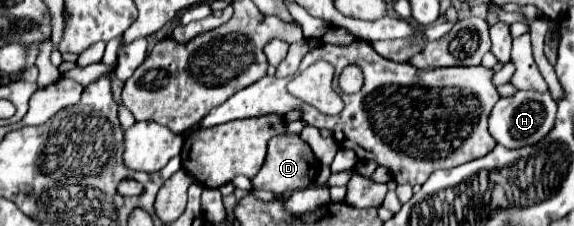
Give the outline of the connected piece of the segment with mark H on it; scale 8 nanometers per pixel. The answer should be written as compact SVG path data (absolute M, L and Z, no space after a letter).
M519 90L515 96L499 98L489 114L489 134L507 148L521 148L533 142L539 142L555 122L557 104L551 98L551 92L537 92L537 90Z

